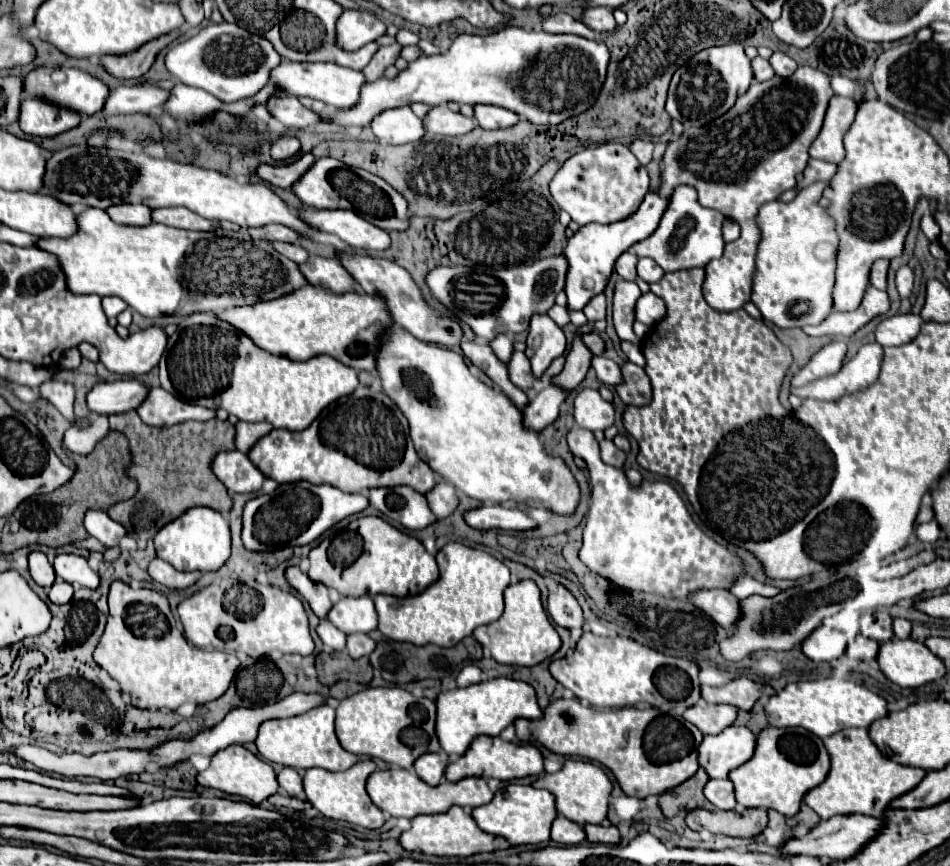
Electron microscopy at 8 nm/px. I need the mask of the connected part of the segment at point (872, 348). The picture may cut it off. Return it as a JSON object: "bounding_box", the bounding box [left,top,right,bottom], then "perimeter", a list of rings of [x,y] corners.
{"bounding_box":[792,342,882,400],"perimeter":[[[878,342],[866,344],[858,350],[858,354],[842,366],[840,372],[832,376],[824,376],[814,380],[802,388],[792,388],[802,398],[818,398],[818,400],[836,400],[844,394],[852,394],[868,388],[880,372],[882,362],[882,346]]]}

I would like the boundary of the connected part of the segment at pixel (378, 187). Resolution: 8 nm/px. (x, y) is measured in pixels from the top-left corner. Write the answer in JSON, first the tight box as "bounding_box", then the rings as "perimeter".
{"bounding_box":[292,158,410,232],"perimeter":[[[320,158],[316,160],[316,164],[292,186],[292,190],[296,192],[296,196],[312,208],[326,208],[326,210],[334,210],[334,208],[348,208],[356,214],[360,214],[364,220],[368,220],[370,224],[386,230],[386,232],[404,232],[410,226],[410,214],[408,214],[408,202],[406,198],[394,190],[386,180],[366,172],[366,170],[354,170],[350,166],[346,166],[344,162],[336,160],[336,158]]]}

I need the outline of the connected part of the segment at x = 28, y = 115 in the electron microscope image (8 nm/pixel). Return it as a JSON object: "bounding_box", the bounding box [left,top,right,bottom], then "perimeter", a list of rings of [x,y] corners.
{"bounding_box":[20,96,80,136],"perimeter":[[[38,96],[22,100],[20,128],[32,136],[56,136],[80,124],[80,112],[56,106]]]}

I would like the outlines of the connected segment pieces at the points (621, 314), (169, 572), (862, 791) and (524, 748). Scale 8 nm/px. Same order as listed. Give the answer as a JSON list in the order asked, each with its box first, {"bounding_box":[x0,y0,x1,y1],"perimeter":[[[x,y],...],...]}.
[{"bounding_box":[614,280,640,346],"perimeter":[[[618,280],[616,290],[614,290],[614,326],[620,336],[620,340],[632,342],[640,346],[640,338],[634,334],[632,324],[634,324],[634,308],[636,300],[640,298],[640,288],[636,282],[628,280]]]},{"bounding_box":[148,558,202,590],"perimeter":[[[154,558],[148,566],[148,574],[158,582],[158,584],[164,584],[172,590],[182,590],[182,588],[188,588],[192,586],[200,576],[202,572],[178,572],[174,570],[170,564],[166,564],[164,560],[160,558]]]},{"bounding_box":[806,728,926,820],"perimeter":[[[860,728],[840,730],[840,734],[826,738],[824,744],[832,758],[830,774],[824,780],[824,784],[816,786],[806,794],[806,804],[814,812],[818,812],[822,820],[828,820],[838,814],[856,814],[856,812],[866,816],[882,816],[892,800],[916,788],[926,776],[926,770],[922,768],[902,766],[882,756],[876,744],[870,740],[868,730]]]},{"bounding_box":[446,736,544,782],"perimeter":[[[478,736],[464,756],[460,756],[456,762],[448,764],[446,778],[450,782],[456,782],[456,780],[462,780],[462,778],[468,778],[468,776],[514,780],[514,778],[534,776],[534,774],[540,774],[540,772],[544,772],[542,754],[532,744],[512,744],[512,742],[504,742],[502,738]]]}]

